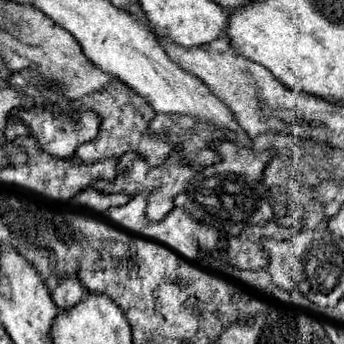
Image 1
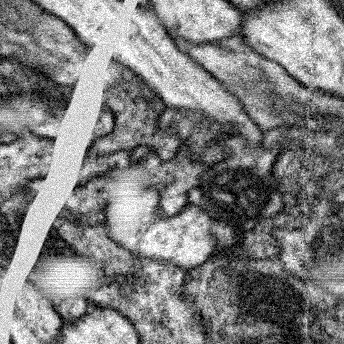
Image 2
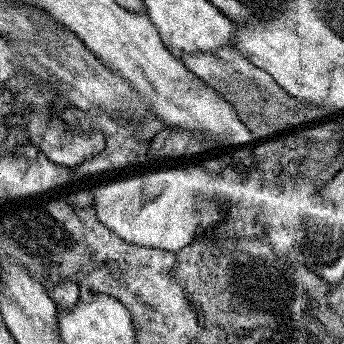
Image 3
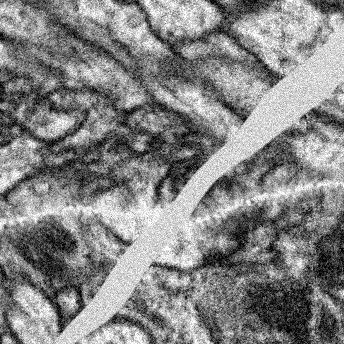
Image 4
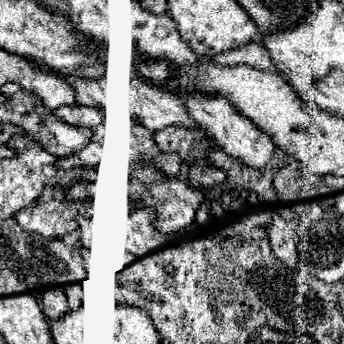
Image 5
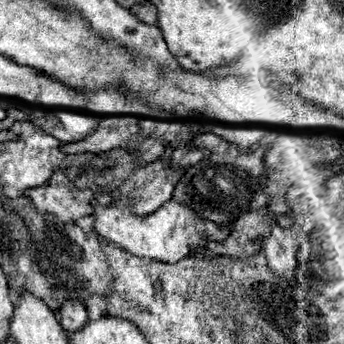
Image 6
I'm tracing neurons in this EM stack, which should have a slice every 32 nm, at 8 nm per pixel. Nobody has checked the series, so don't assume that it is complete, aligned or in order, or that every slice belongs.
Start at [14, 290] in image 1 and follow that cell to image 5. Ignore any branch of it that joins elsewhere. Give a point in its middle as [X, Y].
[20, 318]

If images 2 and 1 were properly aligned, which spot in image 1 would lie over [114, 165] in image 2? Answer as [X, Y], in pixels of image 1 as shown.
[98, 177]

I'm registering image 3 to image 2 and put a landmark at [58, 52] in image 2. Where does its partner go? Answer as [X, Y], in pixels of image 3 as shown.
[69, 65]

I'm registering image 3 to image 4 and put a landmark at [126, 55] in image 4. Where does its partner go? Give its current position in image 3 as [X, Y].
[140, 75]

